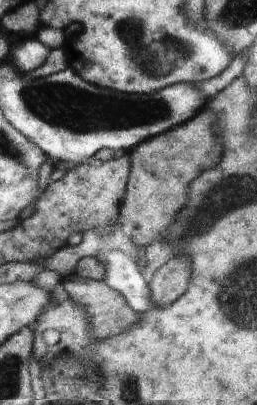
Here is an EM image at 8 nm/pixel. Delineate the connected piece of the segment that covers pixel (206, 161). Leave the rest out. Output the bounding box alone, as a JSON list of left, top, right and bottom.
[119,112,221,244]

